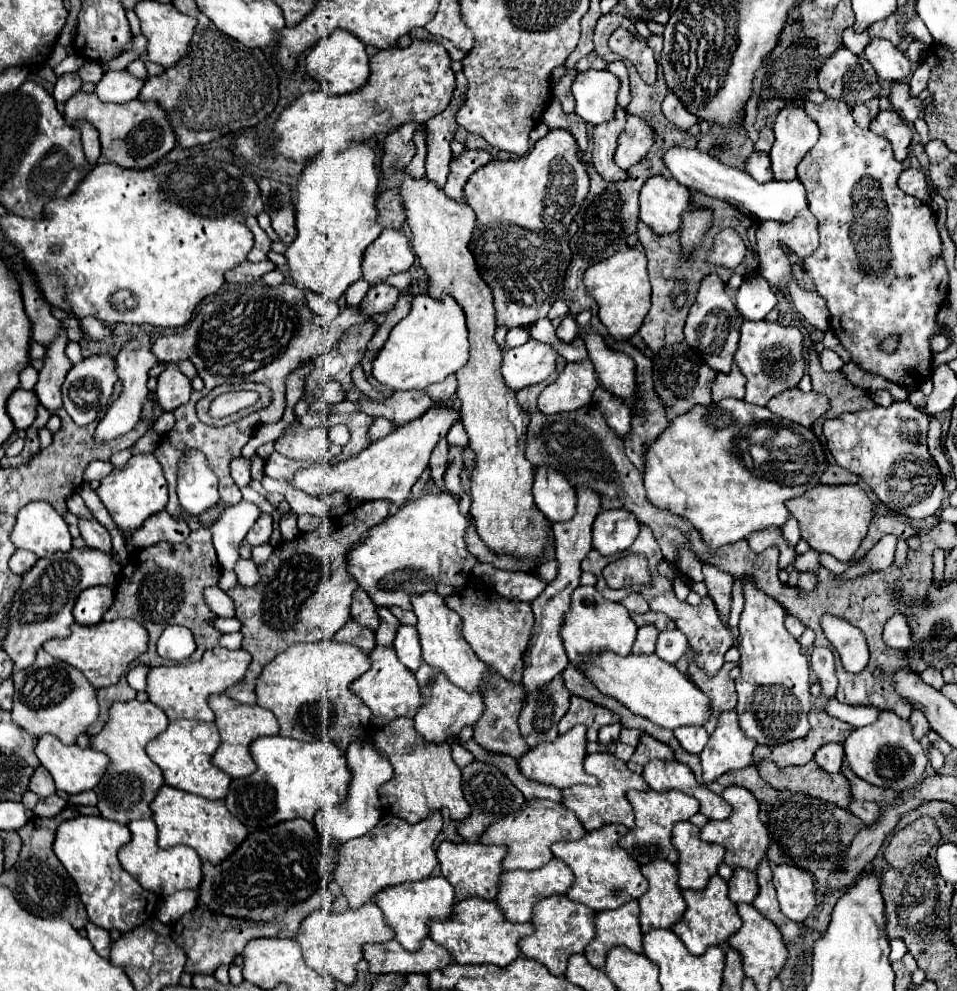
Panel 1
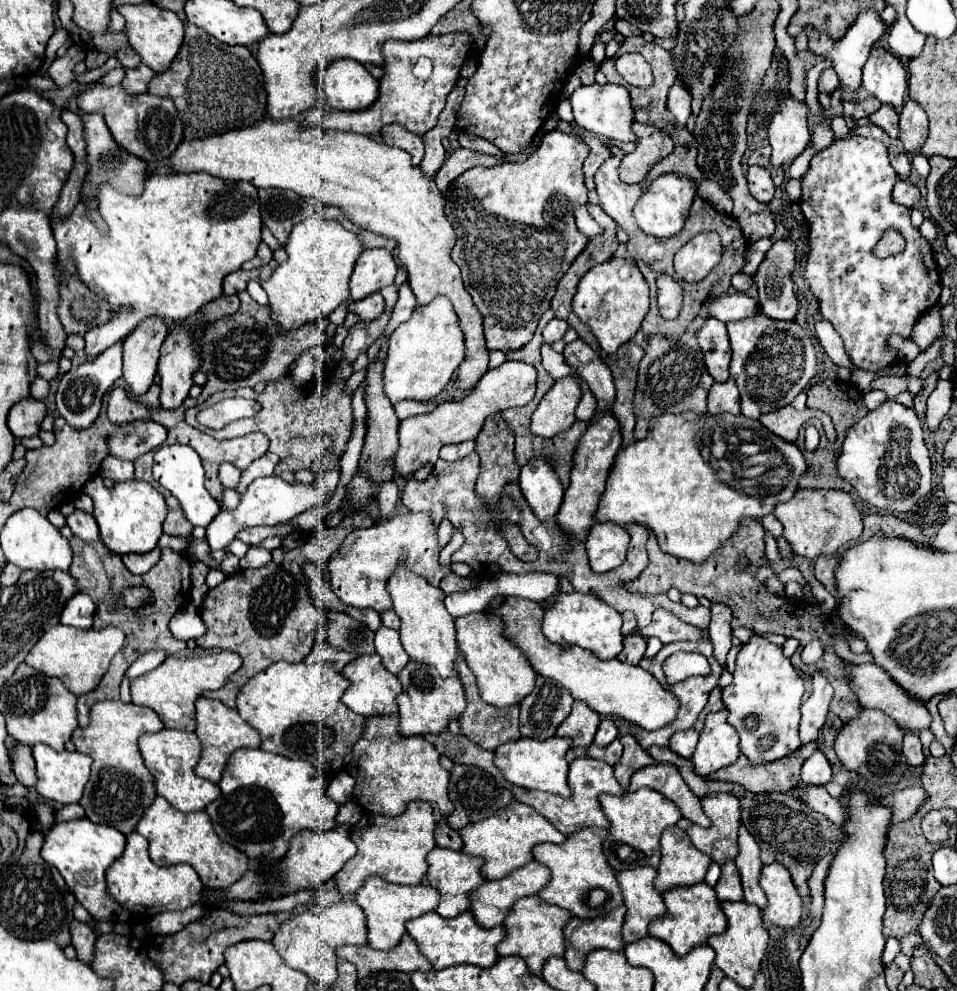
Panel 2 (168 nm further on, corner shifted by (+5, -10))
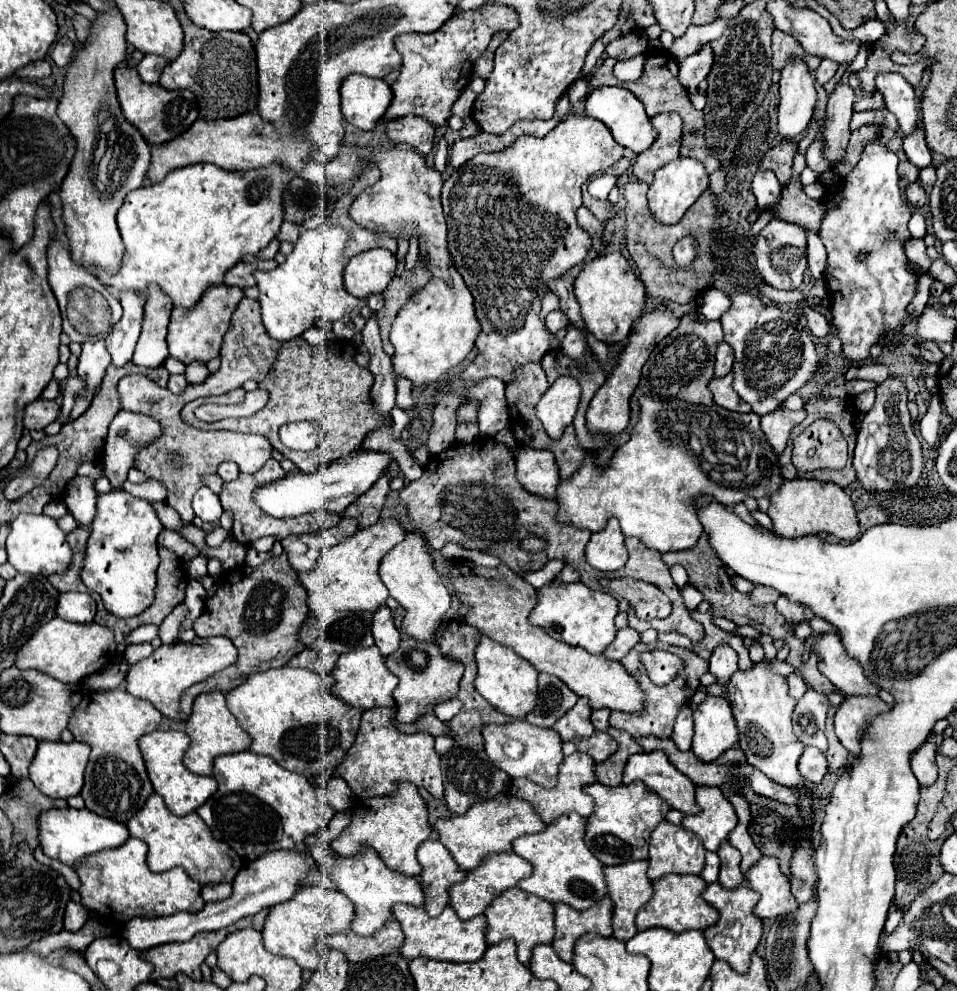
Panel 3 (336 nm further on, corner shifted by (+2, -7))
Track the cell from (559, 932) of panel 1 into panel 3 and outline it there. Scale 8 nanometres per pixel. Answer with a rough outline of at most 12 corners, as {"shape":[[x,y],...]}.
{"shape":[[520,888],[486,910],[488,944],[512,938],[528,966],[554,940],[554,904]]}

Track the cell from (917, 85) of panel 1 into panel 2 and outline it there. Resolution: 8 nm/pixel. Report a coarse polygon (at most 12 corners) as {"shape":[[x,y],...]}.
{"shape":[[907,101],[899,131],[905,153],[915,153],[927,139],[925,111]]}

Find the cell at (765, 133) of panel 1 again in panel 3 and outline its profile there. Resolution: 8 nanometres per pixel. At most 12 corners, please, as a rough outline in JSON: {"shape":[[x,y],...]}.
{"shape":[[796,142],[770,148],[760,168],[776,174],[784,186],[790,180]]}

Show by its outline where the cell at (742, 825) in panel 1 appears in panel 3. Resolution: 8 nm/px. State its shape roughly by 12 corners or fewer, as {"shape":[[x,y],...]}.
{"shape":[[696,788],[702,812],[682,826],[718,852],[736,828],[736,812],[720,788]]}

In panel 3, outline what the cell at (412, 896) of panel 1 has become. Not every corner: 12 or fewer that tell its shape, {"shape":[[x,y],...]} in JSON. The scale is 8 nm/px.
{"shape":[[310,848],[356,908],[352,930],[372,936],[392,906],[424,906],[416,878],[382,864]]}

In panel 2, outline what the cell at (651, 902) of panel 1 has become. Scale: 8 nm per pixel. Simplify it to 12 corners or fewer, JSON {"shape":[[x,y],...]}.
{"shape":[[653,867],[615,877],[627,907],[625,943],[647,937],[665,915]]}

